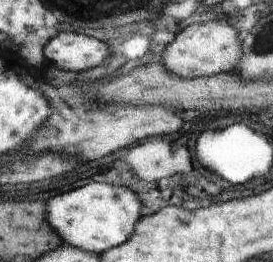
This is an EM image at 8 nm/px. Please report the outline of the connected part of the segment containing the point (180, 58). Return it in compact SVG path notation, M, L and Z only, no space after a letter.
M213 16L208 17L204 22L191 24L175 34L175 38L164 48L162 63L169 72L183 78L201 78L204 76L215 76L224 72L233 72L239 66L243 58L242 39L238 39L234 26L230 27L226 21L218 21Z

